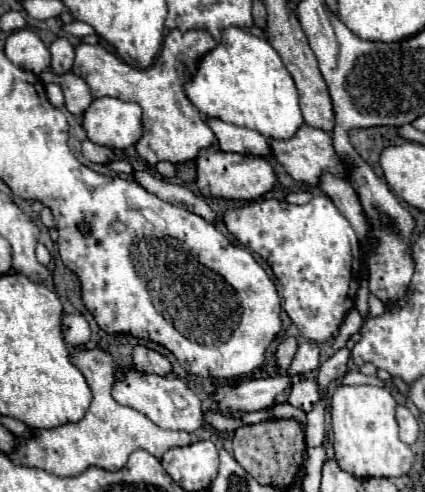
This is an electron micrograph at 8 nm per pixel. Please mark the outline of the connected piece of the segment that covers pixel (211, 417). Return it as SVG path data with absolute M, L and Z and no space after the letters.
M212 409L210 411L204 411L204 421L210 423L218 431L234 431L240 425L244 425L238 417L226 417L226 415L222 415L218 411L212 411Z

